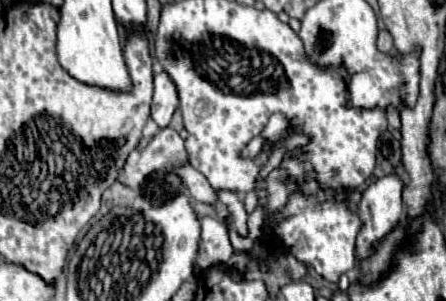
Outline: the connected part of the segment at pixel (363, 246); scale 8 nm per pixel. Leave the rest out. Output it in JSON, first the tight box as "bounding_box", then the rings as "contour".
{"bounding_box":[357,174,405,258],"contour":[[[389,174],[373,182],[359,202],[359,216],[363,228],[357,236],[357,254],[359,258],[371,252],[371,244],[383,238],[403,216],[403,194],[405,180],[399,174]]]}

